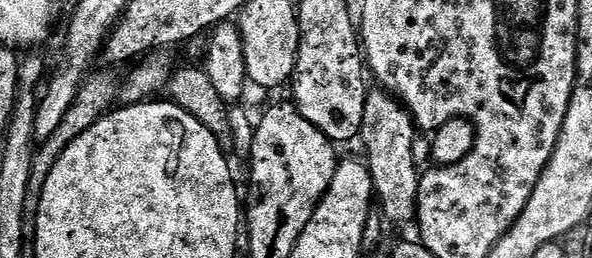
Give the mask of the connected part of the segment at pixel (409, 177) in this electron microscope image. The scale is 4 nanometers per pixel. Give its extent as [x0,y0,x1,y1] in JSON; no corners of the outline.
[359,87,420,225]

